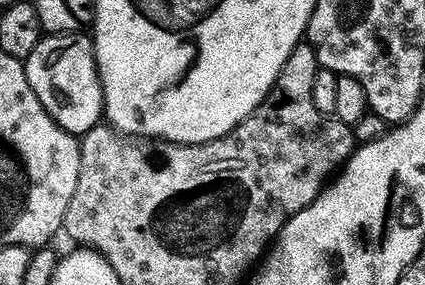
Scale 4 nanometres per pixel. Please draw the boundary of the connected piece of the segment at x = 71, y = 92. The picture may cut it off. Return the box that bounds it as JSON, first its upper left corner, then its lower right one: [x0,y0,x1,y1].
[23,31,105,137]

